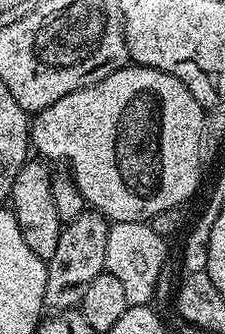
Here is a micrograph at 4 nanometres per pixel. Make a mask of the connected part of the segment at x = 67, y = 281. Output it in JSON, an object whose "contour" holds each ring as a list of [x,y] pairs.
{"contour":[[[87,211],[79,215],[79,219],[68,222],[62,228],[59,243],[55,247],[55,255],[51,255],[51,259],[47,262],[46,310],[53,313],[76,310],[87,291],[87,283],[91,283],[95,275],[106,272],[109,227],[110,222],[100,213]]]}

